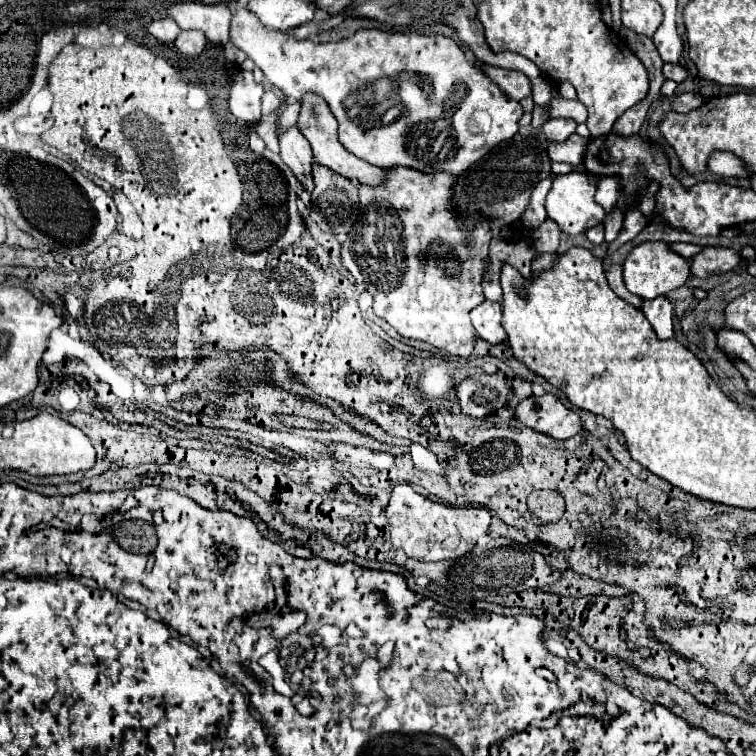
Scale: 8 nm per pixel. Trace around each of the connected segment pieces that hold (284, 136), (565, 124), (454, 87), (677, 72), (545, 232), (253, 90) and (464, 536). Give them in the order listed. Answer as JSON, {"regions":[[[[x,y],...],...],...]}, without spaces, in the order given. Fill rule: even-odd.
{"regions":[[[[289,127],[279,135],[281,143],[281,159],[289,165],[289,169],[297,175],[297,179],[311,191],[311,163],[313,153],[309,141],[305,141],[299,127]]],[[[549,119],[541,129],[533,131],[535,135],[539,135],[539,131],[545,135],[545,139],[549,141],[565,141],[571,133],[575,133],[577,123],[573,119]]],[[[239,7],[231,19],[229,39],[235,47],[245,51],[249,59],[253,59],[267,81],[277,85],[289,101],[301,103],[303,95],[307,93],[323,97],[339,123],[341,145],[359,159],[377,167],[387,169],[391,165],[403,165],[423,173],[445,171],[459,175],[477,159],[485,157],[495,145],[511,139],[519,131],[519,119],[523,115],[519,101],[503,95],[501,89],[477,65],[467,61],[459,43],[443,35],[427,37],[417,33],[385,33],[369,29],[357,31],[353,37],[339,43],[293,41],[293,37],[285,37],[285,33],[261,25],[253,13],[249,13],[245,7]],[[379,77],[399,79],[403,113],[389,125],[363,129],[355,125],[353,115],[349,113],[351,93]],[[447,115],[457,137],[457,151],[449,161],[425,163],[421,157],[417,157],[415,145],[411,145],[413,131],[425,121],[437,121]],[[473,115],[479,119],[479,131],[469,131],[469,119]],[[487,121],[489,127],[480,131]]],[[[663,65],[663,75],[665,75],[665,79],[673,79],[675,83],[681,83],[681,81],[685,81],[687,71],[681,65]]],[[[547,219],[537,231],[535,231],[535,247],[537,253],[555,253],[559,247],[559,227],[551,219]]],[[[241,71],[235,77],[229,95],[231,113],[241,121],[257,123],[261,119],[261,95],[263,95],[263,85],[255,83],[249,71]]],[[[401,483],[393,489],[385,515],[391,527],[393,547],[403,549],[407,557],[417,561],[451,561],[471,553],[477,545],[477,539],[489,533],[491,523],[491,513],[485,507],[451,507],[435,503],[415,493],[407,483]]]]}

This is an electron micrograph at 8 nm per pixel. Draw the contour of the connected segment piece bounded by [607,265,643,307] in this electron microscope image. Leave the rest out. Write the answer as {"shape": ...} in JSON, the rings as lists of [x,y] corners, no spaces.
{"shape":[[[611,265],[611,267],[607,269],[607,281],[609,281],[609,287],[611,287],[619,297],[623,297],[627,303],[631,303],[631,305],[635,305],[635,307],[641,307],[641,303],[643,303],[641,297],[633,297],[633,293],[629,293],[629,291],[625,289],[621,265]]]}

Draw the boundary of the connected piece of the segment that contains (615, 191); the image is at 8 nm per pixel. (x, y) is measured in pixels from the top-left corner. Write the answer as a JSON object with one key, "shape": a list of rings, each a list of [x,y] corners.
{"shape":[[[607,175],[607,177],[601,177],[599,185],[597,185],[597,195],[595,195],[595,201],[605,207],[605,211],[611,211],[613,205],[617,203],[617,197],[619,197],[619,191],[621,191],[621,177],[617,175]]]}

